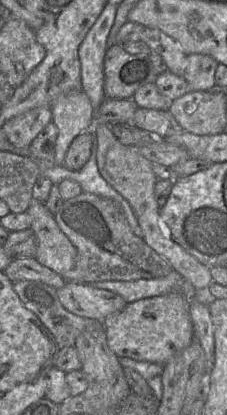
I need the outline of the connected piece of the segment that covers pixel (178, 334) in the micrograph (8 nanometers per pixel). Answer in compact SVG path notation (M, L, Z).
M171 292L168 294L143 298L128 303L122 310L103 320L109 348L120 357L137 361L166 364L192 342L194 328L190 315L192 298Z

